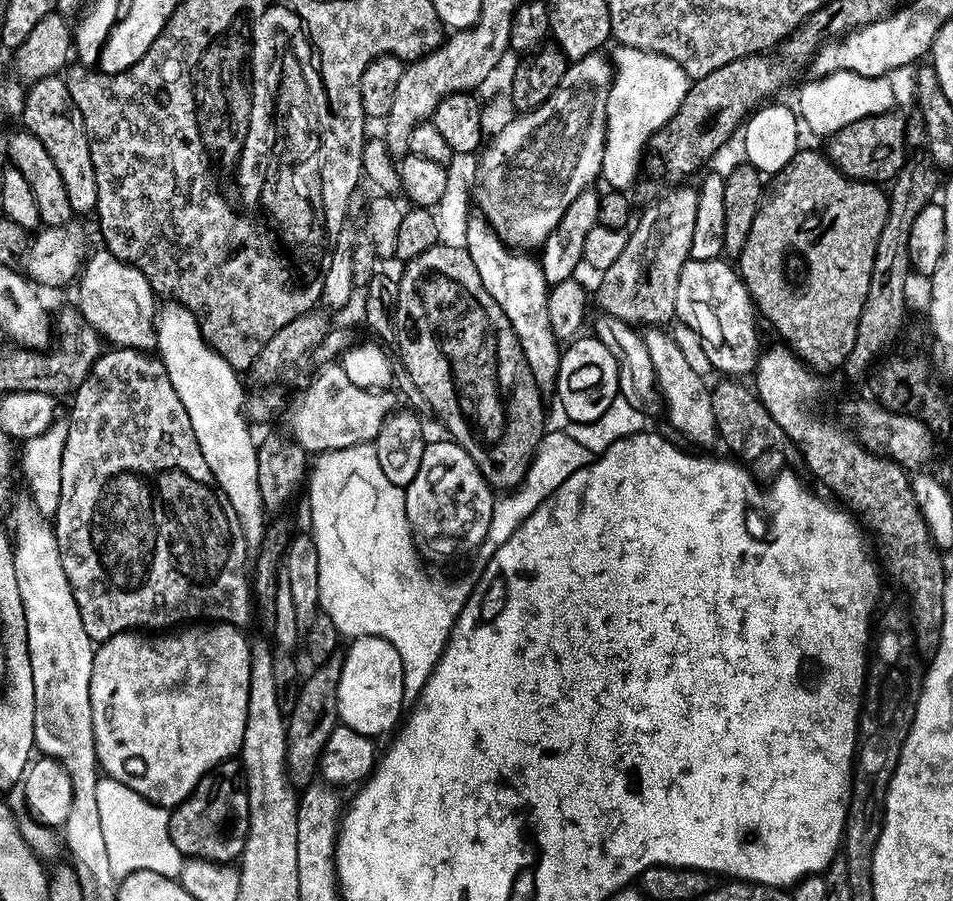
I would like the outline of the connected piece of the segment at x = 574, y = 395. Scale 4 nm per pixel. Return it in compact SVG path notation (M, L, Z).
M581 335L561 351L554 396L560 399L569 421L578 424L595 424L596 420L606 414L610 404L618 395L620 395L619 364L614 354L595 335Z

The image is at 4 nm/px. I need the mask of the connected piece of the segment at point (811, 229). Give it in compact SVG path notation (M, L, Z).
M805 147L797 151L795 160L785 166L784 171L775 173L776 180L767 189L766 195L760 201L760 209L754 218L754 226L750 226L750 238L746 238L746 246L738 257L738 271L741 280L752 295L755 311L764 316L776 327L777 332L787 347L791 348L809 368L817 373L832 372L843 369L848 355L854 350L854 338L858 334L858 318L862 318L862 306L866 306L866 294L870 290L870 270L874 270L874 252L878 250L878 234L882 234L882 226L886 226L888 213L888 192L879 183L867 180L852 180L844 176L840 169L828 159L823 151Z

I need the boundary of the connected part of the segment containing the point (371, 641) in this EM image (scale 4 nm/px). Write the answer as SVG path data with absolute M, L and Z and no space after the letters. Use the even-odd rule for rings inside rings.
M362 636L349 644L348 652L343 653L342 678L338 682L339 723L358 730L358 734L380 738L383 732L391 733L397 727L406 708L402 658L390 642L377 636Z

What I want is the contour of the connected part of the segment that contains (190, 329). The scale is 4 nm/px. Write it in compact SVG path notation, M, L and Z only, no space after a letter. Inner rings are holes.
M164 302L156 313L156 348L158 358L164 363L174 394L186 406L190 426L194 426L194 438L202 446L202 458L210 466L210 474L218 482L222 494L230 498L234 514L238 514L238 526L242 526L242 538L246 538L249 550L256 550L264 543L266 513L262 502L262 490L258 490L257 441L252 441L253 429L245 419L244 402L246 388L240 385L237 369L226 362L202 338L200 327L190 310L181 304Z

